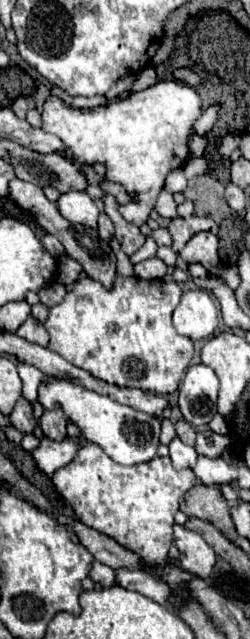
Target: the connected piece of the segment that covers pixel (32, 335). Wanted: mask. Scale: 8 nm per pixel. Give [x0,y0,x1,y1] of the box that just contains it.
[17,316,49,346]

